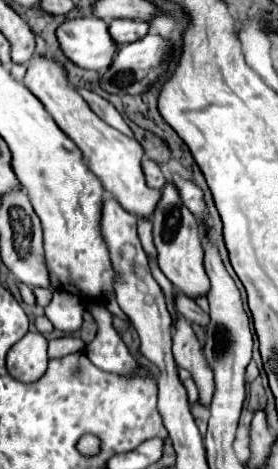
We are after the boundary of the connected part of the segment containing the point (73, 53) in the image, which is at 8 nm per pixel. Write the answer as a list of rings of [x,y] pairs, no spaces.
[[[97,16],[67,20],[65,24],[57,28],[57,36],[59,36],[59,44],[65,56],[73,60],[77,66],[87,68],[87,70],[97,70],[97,72],[109,70],[111,60],[115,60],[115,52],[119,52],[119,44],[115,44],[115,40],[111,40],[111,34],[107,32],[107,22]]]

